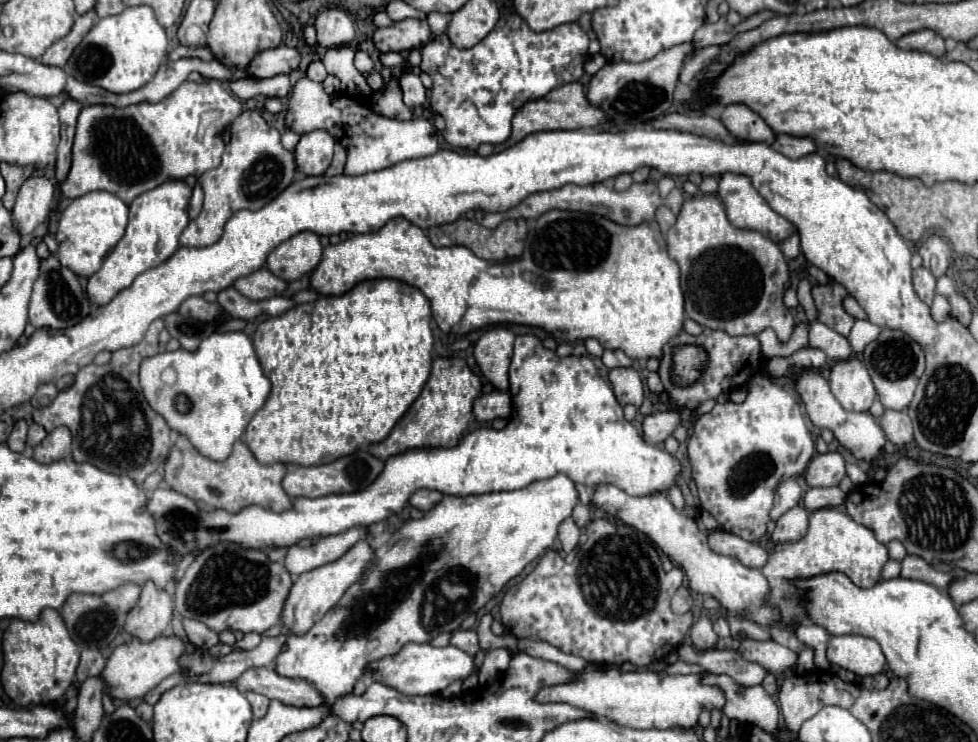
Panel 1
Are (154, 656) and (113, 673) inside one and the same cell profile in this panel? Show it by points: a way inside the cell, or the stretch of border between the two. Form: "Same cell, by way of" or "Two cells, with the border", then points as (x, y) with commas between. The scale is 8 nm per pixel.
Same cell, by way of (133, 670)

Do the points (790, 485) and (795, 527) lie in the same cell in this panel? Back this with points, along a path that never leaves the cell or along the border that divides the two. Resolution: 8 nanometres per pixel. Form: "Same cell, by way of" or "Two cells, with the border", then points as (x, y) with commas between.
Two cells, with the border (774, 524), (777, 522), (777, 519), (781, 517), (781, 515), (784, 515), (787, 511), (790, 511), (793, 507), (796, 507), (798, 504), (801, 503)

